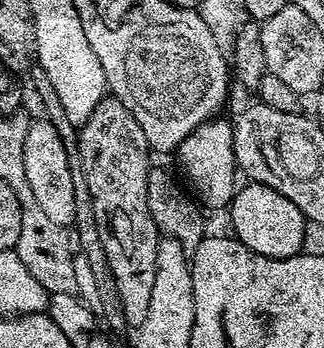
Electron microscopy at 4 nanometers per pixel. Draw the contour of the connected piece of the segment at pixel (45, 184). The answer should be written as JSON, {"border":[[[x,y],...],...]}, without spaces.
{"border":[[[48,120],[30,121],[27,141],[23,143],[23,168],[27,171],[27,184],[35,192],[35,204],[54,222],[66,228],[75,220],[74,163],[56,128]]]}

